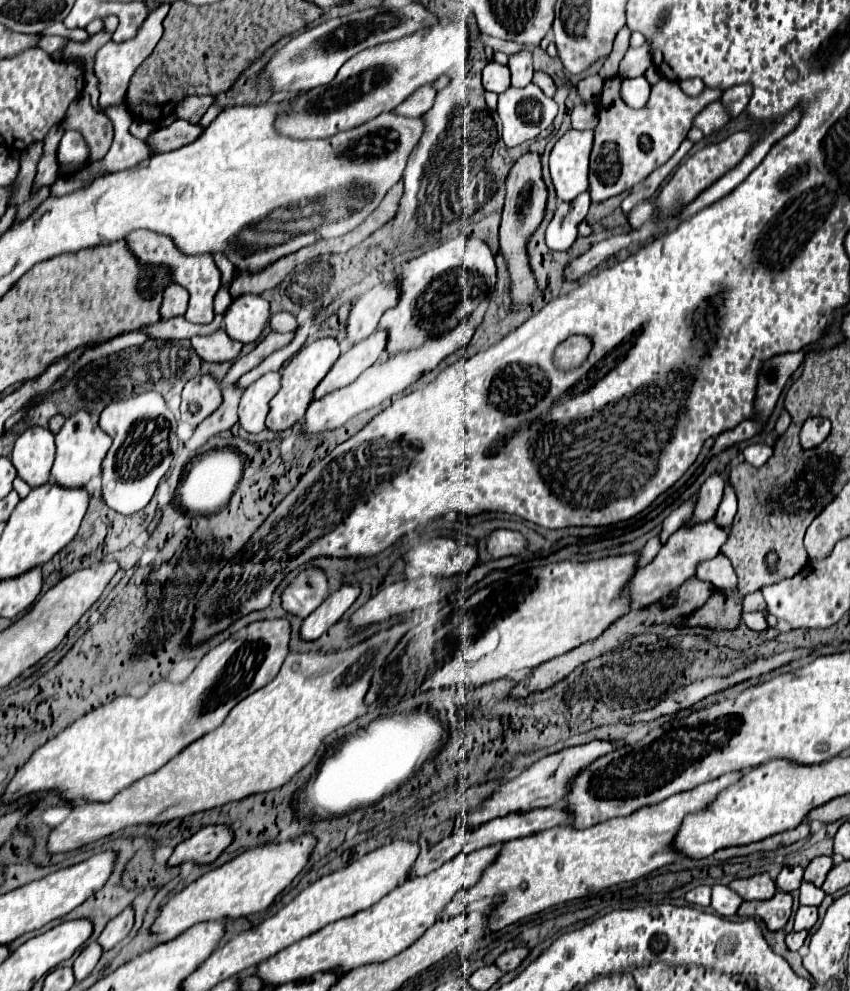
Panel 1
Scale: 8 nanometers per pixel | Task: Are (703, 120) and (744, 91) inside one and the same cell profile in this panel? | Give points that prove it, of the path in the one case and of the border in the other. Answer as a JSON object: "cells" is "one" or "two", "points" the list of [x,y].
{"cells":"two","points":[[719,101],[723,102],[723,105],[725,106],[725,109],[727,110],[727,113],[731,116],[731,118]]}

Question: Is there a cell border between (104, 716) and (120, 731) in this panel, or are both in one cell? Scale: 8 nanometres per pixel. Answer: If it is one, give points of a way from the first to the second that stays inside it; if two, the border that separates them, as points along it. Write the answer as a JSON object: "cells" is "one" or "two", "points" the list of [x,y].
{"cells":"one","points":[[117,719]]}

